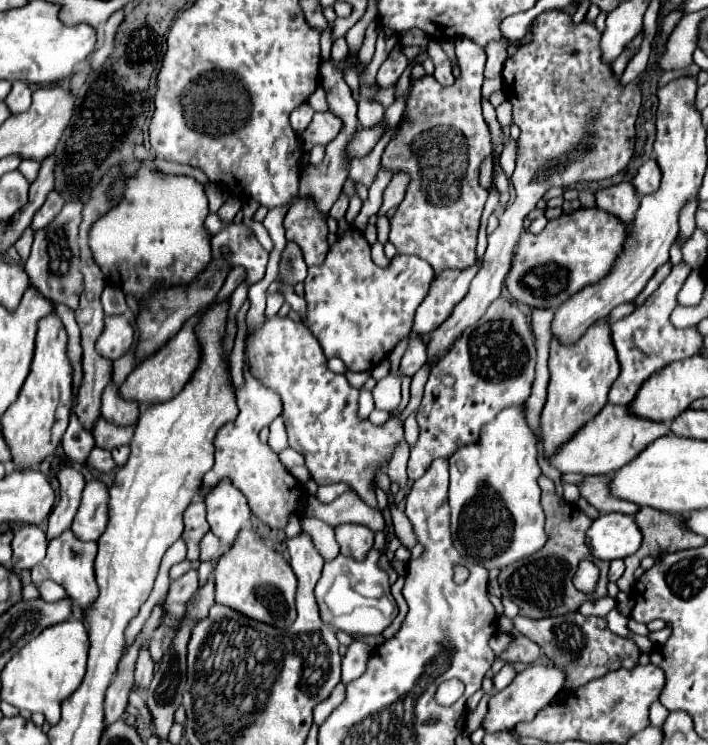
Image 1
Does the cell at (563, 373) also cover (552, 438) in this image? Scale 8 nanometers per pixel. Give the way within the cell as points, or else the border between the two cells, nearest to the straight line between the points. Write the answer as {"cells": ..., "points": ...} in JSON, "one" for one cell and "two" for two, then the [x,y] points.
{"cells":"one","points":[[555,433]]}

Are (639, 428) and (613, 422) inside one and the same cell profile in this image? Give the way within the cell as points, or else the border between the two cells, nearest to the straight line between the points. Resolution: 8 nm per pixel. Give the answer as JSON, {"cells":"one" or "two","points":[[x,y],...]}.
{"cells":"one","points":[[626,422]]}

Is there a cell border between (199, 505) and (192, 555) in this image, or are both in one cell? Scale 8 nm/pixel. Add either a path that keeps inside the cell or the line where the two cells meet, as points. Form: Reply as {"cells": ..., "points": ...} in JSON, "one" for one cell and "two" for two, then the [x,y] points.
{"cells":"one","points":[[199,531]]}

